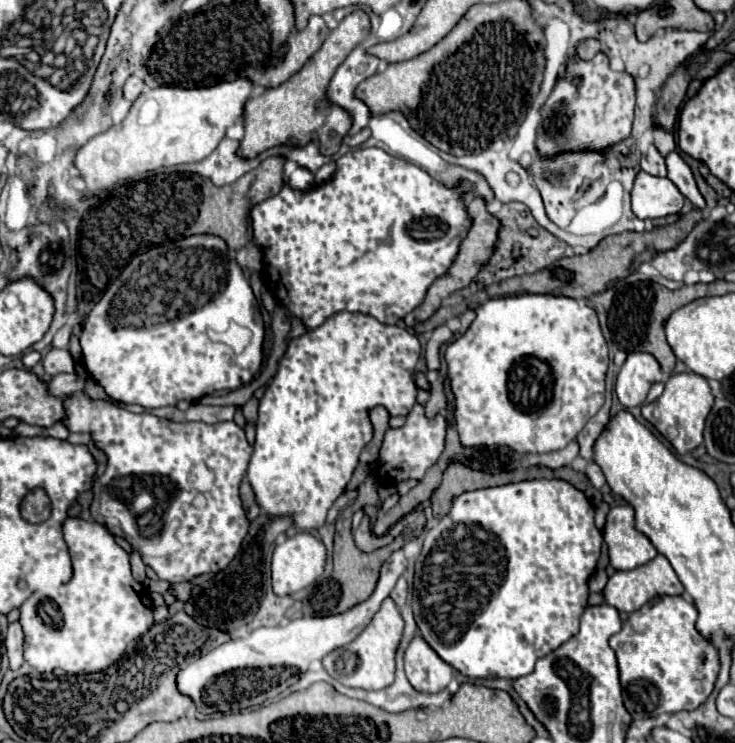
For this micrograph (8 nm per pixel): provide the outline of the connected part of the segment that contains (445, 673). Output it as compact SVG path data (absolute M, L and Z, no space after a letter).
M419 632L409 642L403 660L409 682L421 692L439 692L453 678L453 668L449 668L449 664L421 640Z

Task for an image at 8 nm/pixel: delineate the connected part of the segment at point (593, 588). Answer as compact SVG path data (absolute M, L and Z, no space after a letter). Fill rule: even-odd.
M597 570L588 582L590 593L600 592L605 587L608 578L605 570Z

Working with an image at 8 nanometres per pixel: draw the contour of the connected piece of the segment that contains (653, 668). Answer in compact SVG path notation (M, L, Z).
M659 596L653 606L629 614L621 632L609 638L615 650L623 702L633 718L661 712L697 710L715 690L719 676L719 648L695 628L697 608L685 596Z

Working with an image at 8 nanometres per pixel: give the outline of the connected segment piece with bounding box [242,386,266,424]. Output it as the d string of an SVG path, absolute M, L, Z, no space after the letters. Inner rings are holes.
M266 386L259 388L253 397L243 406L242 411L248 423L255 424L258 418L258 407Z

